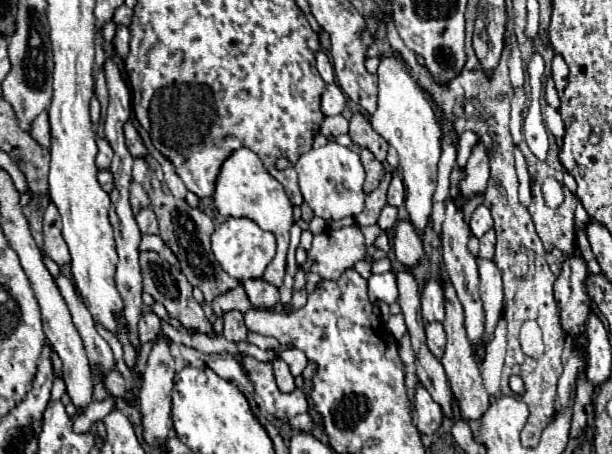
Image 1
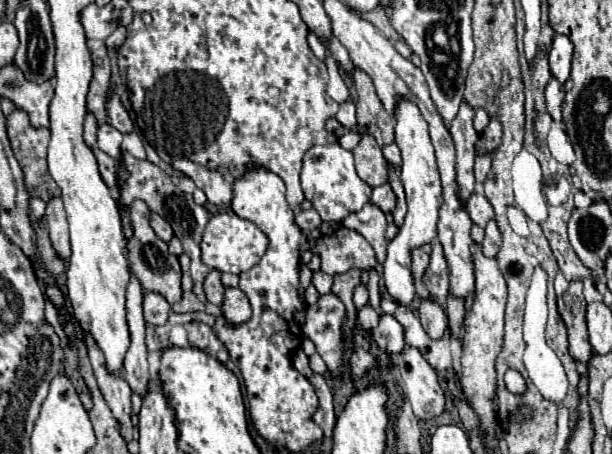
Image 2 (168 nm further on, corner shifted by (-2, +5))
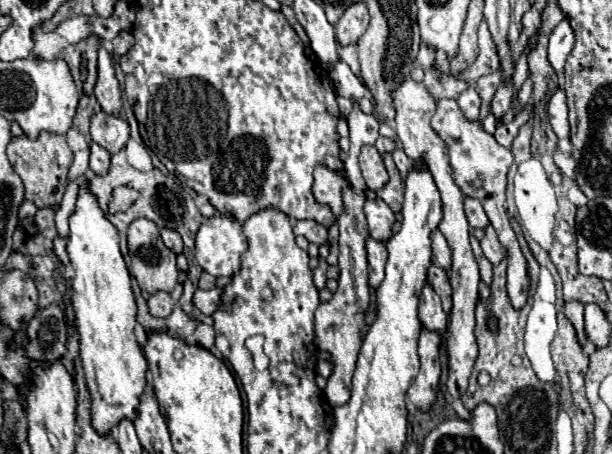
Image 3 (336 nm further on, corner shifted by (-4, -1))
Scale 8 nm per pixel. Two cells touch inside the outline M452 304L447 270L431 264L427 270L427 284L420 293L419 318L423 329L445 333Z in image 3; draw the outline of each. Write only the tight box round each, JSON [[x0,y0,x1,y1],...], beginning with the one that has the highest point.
[[427,264,453,314],[419,284,449,334]]

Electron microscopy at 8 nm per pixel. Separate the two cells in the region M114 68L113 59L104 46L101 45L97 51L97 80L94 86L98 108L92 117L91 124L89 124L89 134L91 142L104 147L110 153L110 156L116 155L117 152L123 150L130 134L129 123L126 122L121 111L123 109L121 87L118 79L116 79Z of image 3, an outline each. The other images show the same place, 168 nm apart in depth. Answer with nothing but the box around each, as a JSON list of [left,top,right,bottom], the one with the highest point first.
[[94,45,123,118],[89,107,129,156]]

